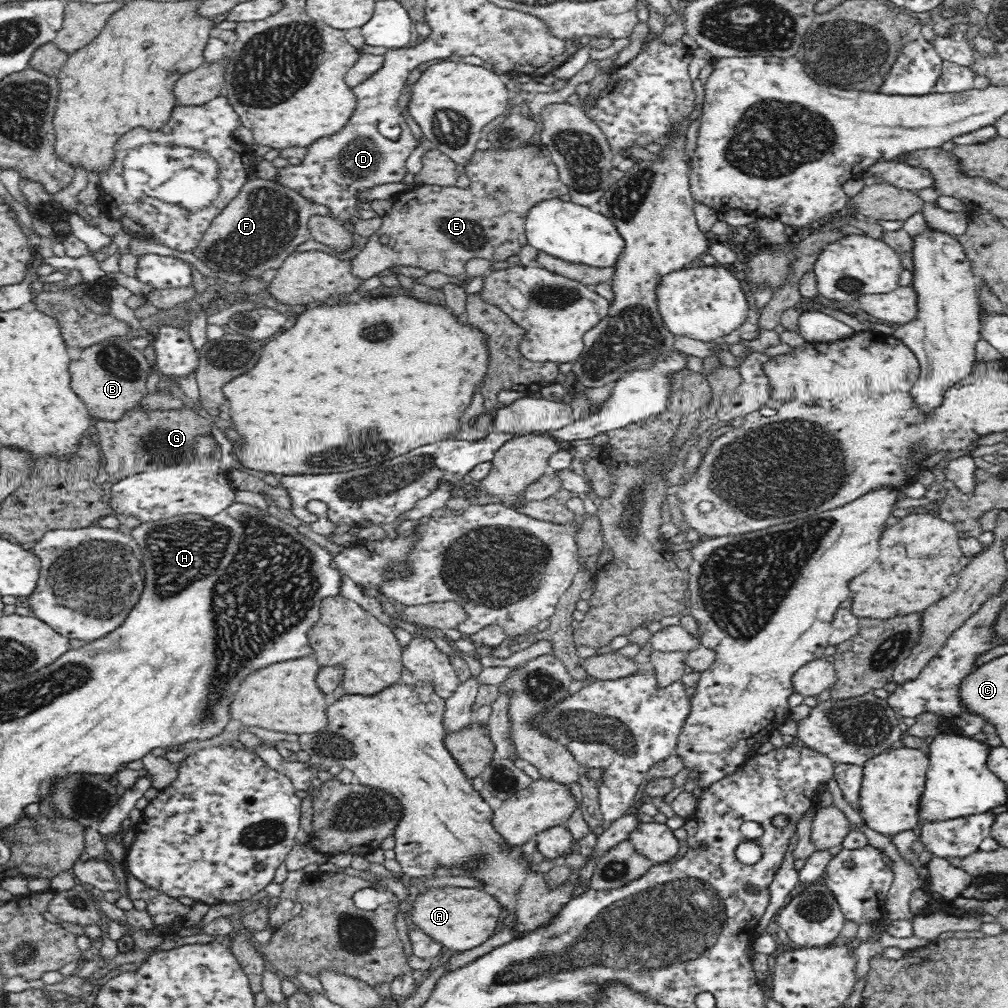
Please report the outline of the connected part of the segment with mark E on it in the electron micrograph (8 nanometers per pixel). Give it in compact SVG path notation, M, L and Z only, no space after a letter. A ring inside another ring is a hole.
M529 145L503 152L476 150L467 164L468 186L419 185L413 190L395 196L392 210L383 216L382 226L373 233L365 246L350 260L350 274L358 280L368 280L394 265L414 266L426 272L438 271L444 276L456 278L458 284L470 282L466 264L470 258L486 258L500 261L518 254L527 244L525 214L532 203L540 199L558 198L568 193L568 187L560 180L557 166L544 147ZM389 236L389 243L382 244L378 237Z

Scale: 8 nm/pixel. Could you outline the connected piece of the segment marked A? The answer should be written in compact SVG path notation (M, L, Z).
M445 886L430 888L424 893L419 893L409 908L408 920L416 928L442 947L459 952L470 951L482 945L488 938L492 938L492 930L498 924L496 900L484 892Z

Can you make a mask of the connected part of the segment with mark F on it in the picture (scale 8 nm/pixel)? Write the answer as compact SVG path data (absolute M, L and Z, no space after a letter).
M251 177L244 190L210 221L208 228L202 231L188 254L198 258L208 270L260 278L265 270L280 268L296 246L311 238L309 222L312 217L327 216L324 212L322 206L308 202L303 196L277 185L273 180Z

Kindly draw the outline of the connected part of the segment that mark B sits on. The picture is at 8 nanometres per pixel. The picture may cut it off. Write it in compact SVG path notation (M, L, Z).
M123 339L91 346L80 354L78 360L72 360L69 364L72 391L84 402L92 417L108 420L119 419L129 408L140 404L150 394L148 376L151 371L150 362L144 356L144 351L134 348Z

